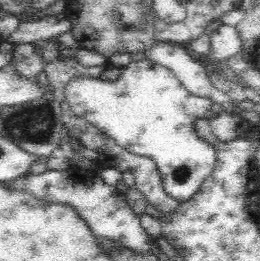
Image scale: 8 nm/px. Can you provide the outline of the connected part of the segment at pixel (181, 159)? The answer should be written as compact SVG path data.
M148 58L132 60L121 68L120 75L114 81L84 76L74 78L64 87L63 96L76 117L96 126L126 151L149 157L156 164L166 195L181 204L190 201L198 193L202 182L213 172L217 161L215 149L194 131L194 122L204 117L211 109L212 102L192 95L166 67L152 63Z

